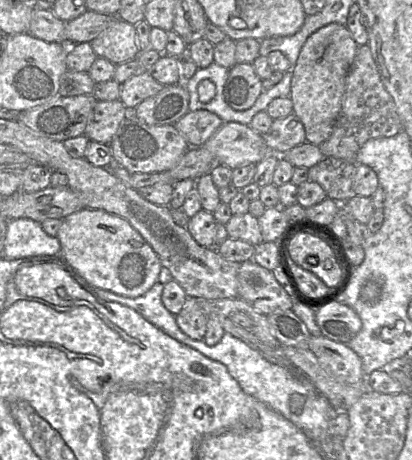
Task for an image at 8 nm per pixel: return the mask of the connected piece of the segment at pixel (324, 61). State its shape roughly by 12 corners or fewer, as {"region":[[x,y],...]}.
{"region":[[346,25],[311,34],[292,68],[307,142],[333,132],[358,44]]}

